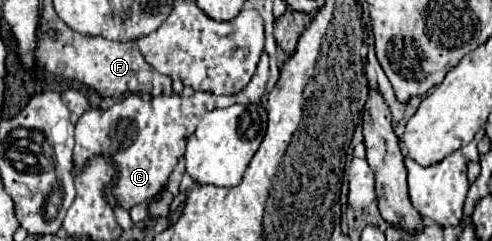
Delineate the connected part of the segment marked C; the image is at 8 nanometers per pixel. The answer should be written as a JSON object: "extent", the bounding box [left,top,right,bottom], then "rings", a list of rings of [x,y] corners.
{"extent":[75,53,269,209],"rings":[[[263,53],[257,71],[247,83],[247,87],[229,97],[217,97],[211,93],[193,93],[191,97],[181,97],[173,93],[143,101],[139,95],[129,95],[123,101],[115,103],[111,109],[89,109],[75,123],[75,167],[83,169],[89,159],[97,155],[111,157],[113,165],[117,167],[117,203],[125,209],[145,203],[153,199],[167,183],[169,175],[173,173],[173,167],[177,165],[177,159],[185,155],[187,137],[193,135],[203,115],[219,107],[229,107],[233,103],[259,103],[265,91],[265,83],[269,79],[269,72],[269,57],[267,53]]]}

